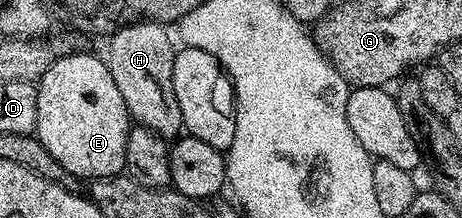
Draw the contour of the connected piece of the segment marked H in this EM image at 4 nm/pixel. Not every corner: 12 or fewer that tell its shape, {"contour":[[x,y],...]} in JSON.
{"contour":[[160,22],[114,31],[108,65],[137,125],[183,133]]}

